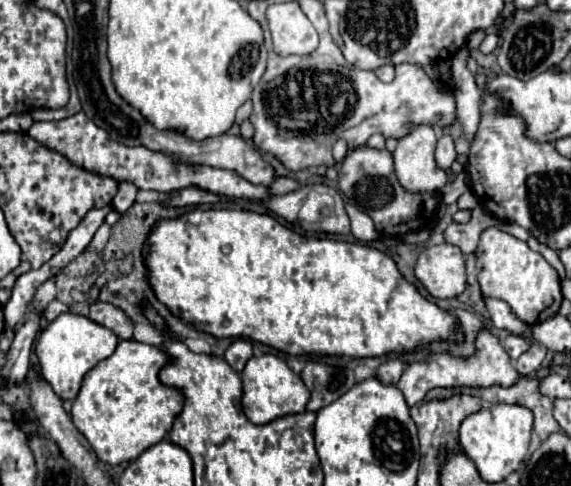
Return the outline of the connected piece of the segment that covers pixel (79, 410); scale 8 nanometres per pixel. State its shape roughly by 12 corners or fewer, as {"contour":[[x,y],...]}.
{"contour":[[123,340],[71,418],[101,462],[161,442],[183,396],[161,348]]}

